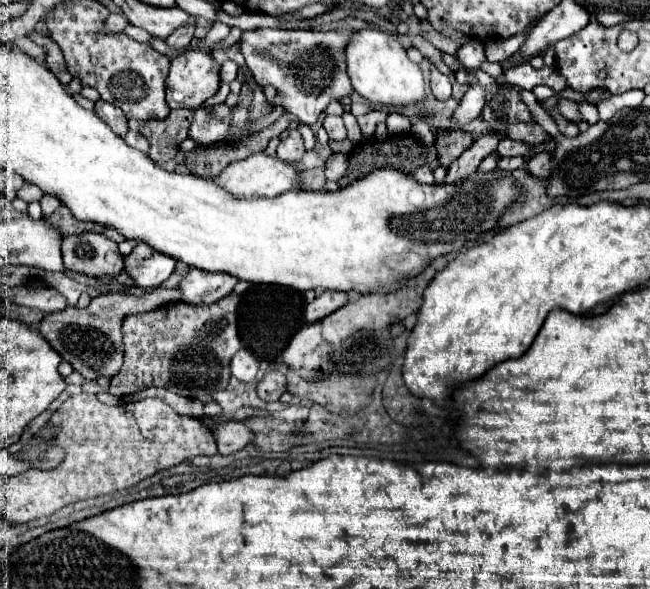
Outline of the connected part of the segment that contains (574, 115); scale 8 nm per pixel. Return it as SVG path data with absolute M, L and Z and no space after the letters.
M560 99L560 101L558 101L558 109L560 109L560 113L562 113L566 119L570 119L570 121L574 121L574 123L580 123L580 121L582 121L580 105L578 105L576 101Z

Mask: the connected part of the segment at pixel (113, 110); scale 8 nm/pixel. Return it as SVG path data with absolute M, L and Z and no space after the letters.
M100 99L100 101L96 101L94 111L96 111L96 115L98 115L116 135L120 135L120 137L126 135L126 131L128 131L128 121L126 121L122 109L118 109L116 105L112 105L112 103Z

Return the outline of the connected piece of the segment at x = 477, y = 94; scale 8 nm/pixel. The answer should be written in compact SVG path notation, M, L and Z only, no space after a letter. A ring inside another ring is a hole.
M472 83L466 95L462 97L460 105L454 109L454 119L460 123L470 123L472 119L480 117L484 107L486 107L486 87L480 83Z

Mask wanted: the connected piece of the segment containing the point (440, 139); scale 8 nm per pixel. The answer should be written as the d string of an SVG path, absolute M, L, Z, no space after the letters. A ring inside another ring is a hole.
M438 129L436 137L436 151L438 151L438 161L442 167L448 167L454 159L460 157L462 151L466 151L472 145L472 135L460 129Z

